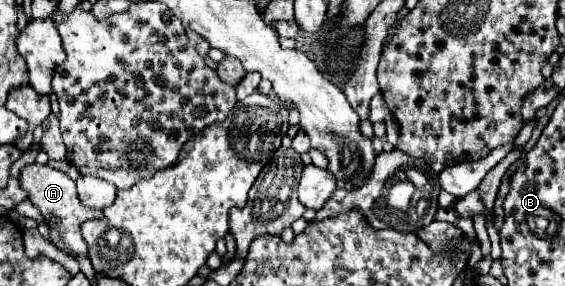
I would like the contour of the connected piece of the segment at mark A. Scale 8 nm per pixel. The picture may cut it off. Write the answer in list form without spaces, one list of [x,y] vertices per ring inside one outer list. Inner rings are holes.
[[[27,165],[21,171],[21,187],[29,193],[31,203],[41,211],[43,219],[49,223],[49,241],[59,247],[61,251],[65,251],[67,255],[71,255],[73,259],[77,259],[79,255],[87,255],[87,247],[85,241],[81,237],[81,225],[89,219],[101,219],[103,211],[97,209],[89,209],[83,207],[83,203],[77,197],[77,189],[75,189],[75,181],[69,179],[65,173],[49,167],[49,165]]]

